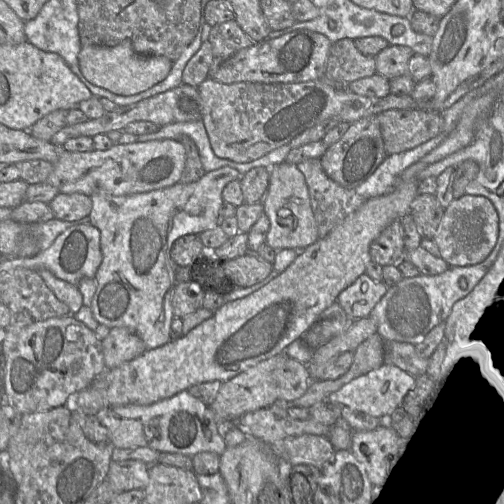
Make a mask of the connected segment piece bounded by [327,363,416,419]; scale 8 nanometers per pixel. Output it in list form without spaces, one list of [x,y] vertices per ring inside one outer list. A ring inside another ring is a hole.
[[[383,363],[379,368],[343,385],[337,391],[331,393],[327,399],[331,403],[345,405],[373,417],[387,419],[398,406],[402,405],[405,395],[415,385],[416,379],[410,373],[393,364]]]

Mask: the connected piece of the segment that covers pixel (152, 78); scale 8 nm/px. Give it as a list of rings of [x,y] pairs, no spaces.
[[[123,40],[113,47],[97,45],[81,47],[78,65],[83,76],[92,84],[117,95],[130,96],[164,80],[172,68],[173,61],[165,56],[138,54],[130,40]]]

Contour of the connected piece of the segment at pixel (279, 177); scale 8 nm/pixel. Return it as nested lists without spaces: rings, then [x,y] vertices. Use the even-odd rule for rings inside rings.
[[[284,161],[270,168],[269,185],[262,204],[263,213],[270,221],[266,243],[272,248],[276,250],[306,248],[319,239],[305,177],[295,164]]]

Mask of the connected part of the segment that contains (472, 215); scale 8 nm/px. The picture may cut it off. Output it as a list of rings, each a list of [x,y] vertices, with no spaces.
[[[465,194],[446,208],[438,232],[432,239],[440,250],[440,256],[452,267],[482,262],[494,249],[498,236],[499,215],[493,203],[485,196]]]

